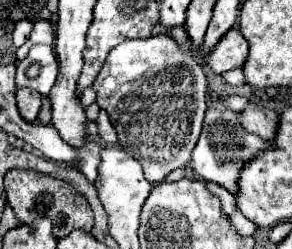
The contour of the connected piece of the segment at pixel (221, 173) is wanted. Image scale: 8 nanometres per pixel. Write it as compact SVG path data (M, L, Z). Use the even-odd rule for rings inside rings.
M208 108L204 126L202 126L202 134L192 152L190 164L200 178L216 182L216 184L224 186L226 190L230 190L232 194L236 194L236 178L238 178L240 166L244 166L244 162L248 158L254 158L254 154L258 154L260 150L264 150L268 146L270 146L270 142L266 142L254 134L248 134L246 130L242 130L238 126L238 116L234 110Z

